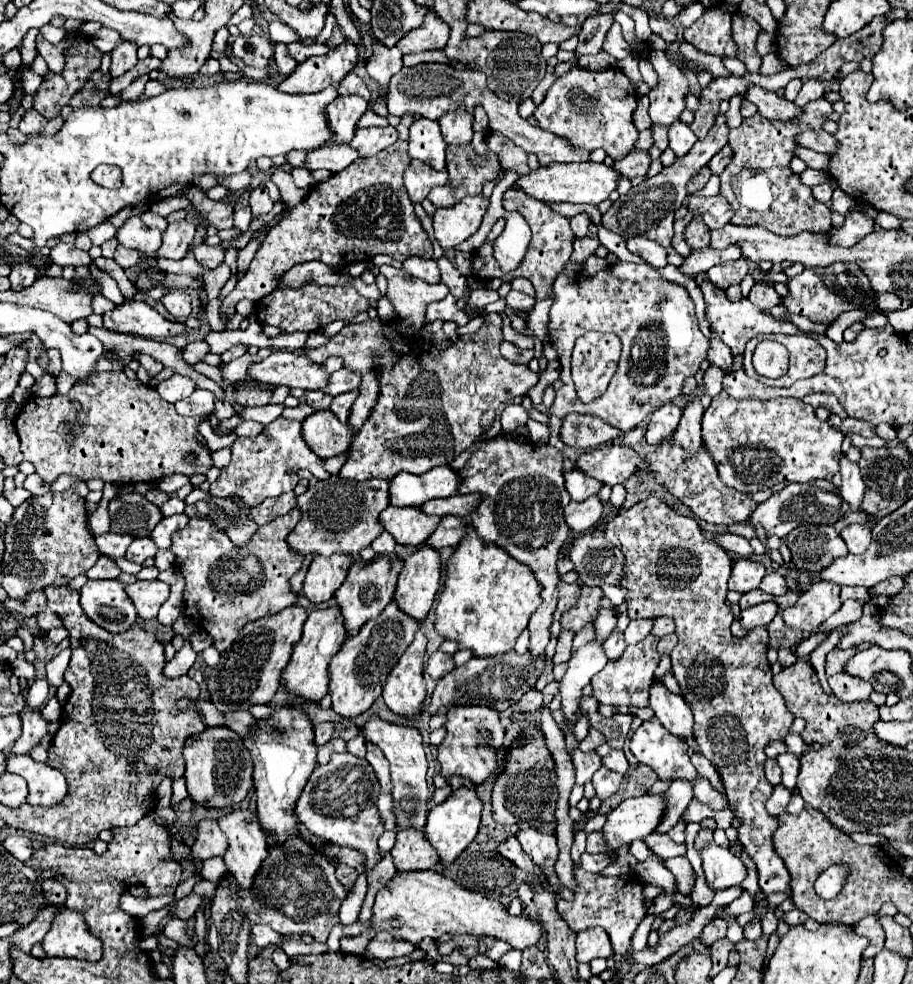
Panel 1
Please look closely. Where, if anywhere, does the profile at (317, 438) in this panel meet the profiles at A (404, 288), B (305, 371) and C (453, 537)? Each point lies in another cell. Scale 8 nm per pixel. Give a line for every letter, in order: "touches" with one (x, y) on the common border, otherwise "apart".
A: touches (351, 442)
B: apart
C: apart

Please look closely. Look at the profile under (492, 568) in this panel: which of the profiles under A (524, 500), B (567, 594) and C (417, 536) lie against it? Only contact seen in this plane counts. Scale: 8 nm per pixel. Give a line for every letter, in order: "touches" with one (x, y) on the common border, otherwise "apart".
A: touches (517, 561)
B: apart
C: apart

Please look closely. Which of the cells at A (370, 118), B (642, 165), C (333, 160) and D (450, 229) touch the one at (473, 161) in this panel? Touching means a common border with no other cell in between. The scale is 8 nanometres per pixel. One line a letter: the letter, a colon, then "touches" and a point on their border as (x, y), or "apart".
A: apart
B: apart
C: apart
D: touches (453, 204)

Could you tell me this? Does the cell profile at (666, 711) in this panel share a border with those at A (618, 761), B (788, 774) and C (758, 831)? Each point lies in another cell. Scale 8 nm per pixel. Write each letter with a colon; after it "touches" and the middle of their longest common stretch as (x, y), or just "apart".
A: apart
B: apart
C: touches (691, 713)

